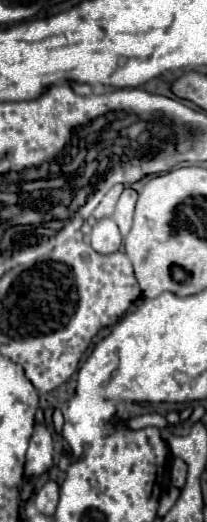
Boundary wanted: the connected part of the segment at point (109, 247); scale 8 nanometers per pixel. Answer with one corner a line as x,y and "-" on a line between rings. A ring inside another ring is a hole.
99,219
91,231
91,247
99,253
113,253
121,247
121,233
113,219

